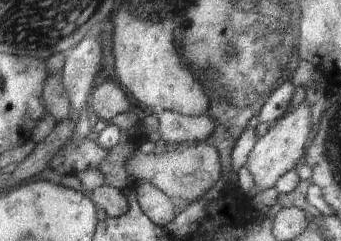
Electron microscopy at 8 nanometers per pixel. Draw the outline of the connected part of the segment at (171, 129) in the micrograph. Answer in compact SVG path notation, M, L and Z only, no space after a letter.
M160 110L156 116L159 119L162 139L170 143L205 142L215 129L208 112L198 116L186 116Z

